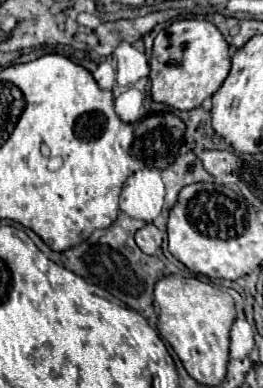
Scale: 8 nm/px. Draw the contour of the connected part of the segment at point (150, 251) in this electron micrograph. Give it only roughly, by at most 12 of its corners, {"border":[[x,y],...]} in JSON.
{"border":[[150,223],[136,233],[136,243],[148,255],[162,245],[160,231]]}

